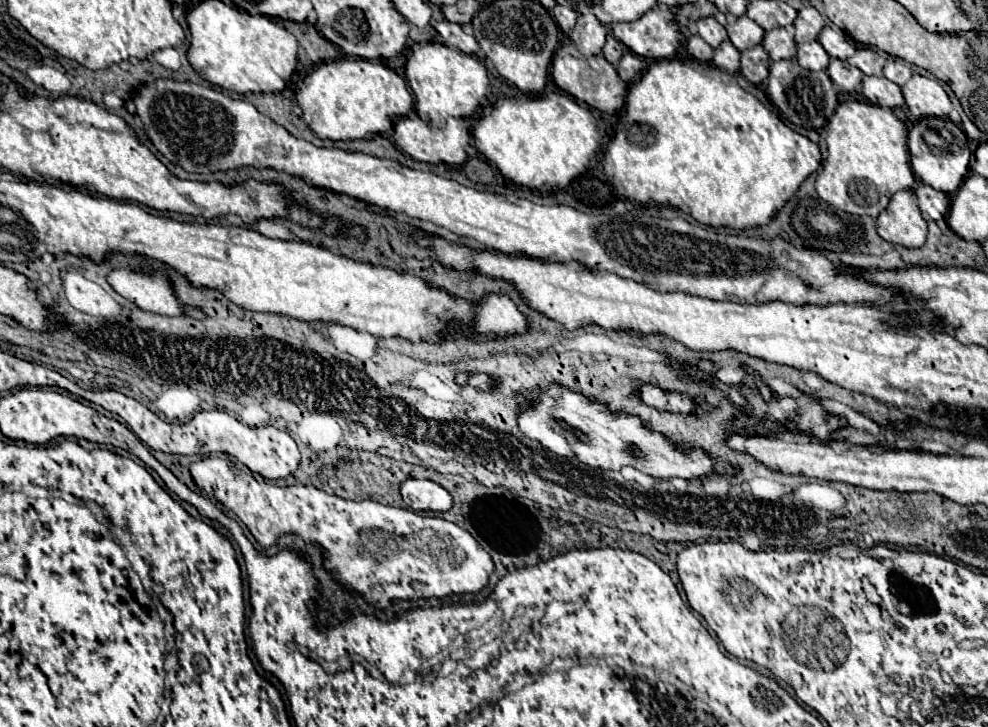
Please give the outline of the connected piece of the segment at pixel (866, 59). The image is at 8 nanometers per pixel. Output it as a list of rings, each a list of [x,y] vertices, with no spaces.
[[[861,48],[857,50],[849,60],[851,66],[859,68],[863,74],[873,74],[873,76],[881,76],[881,70],[885,66],[885,58],[879,56],[875,50],[871,48]]]

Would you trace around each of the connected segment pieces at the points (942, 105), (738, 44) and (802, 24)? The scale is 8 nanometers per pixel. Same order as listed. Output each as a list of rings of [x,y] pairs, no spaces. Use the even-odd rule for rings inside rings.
[[[913,74],[913,78],[901,88],[909,112],[913,116],[947,116],[951,112],[951,100],[947,92],[931,78]]]
[[[739,16],[733,24],[727,24],[725,30],[727,30],[729,40],[733,42],[733,46],[737,50],[747,50],[747,48],[753,48],[753,46],[761,44],[763,34],[765,34],[765,30],[761,26],[757,26],[747,16]]]
[[[805,6],[803,10],[799,10],[793,24],[795,24],[795,42],[811,42],[817,40],[819,32],[825,26],[825,20],[813,6]]]

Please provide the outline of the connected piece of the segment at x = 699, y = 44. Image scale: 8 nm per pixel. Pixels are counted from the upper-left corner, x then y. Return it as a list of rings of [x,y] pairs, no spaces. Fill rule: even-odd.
[[[691,36],[687,42],[687,52],[691,58],[699,62],[711,62],[713,58],[713,48],[701,38],[701,36]]]

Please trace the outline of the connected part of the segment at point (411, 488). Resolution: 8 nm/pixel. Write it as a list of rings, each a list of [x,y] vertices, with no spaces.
[[[405,480],[401,484],[401,496],[415,512],[447,512],[453,506],[451,494],[431,480]]]

